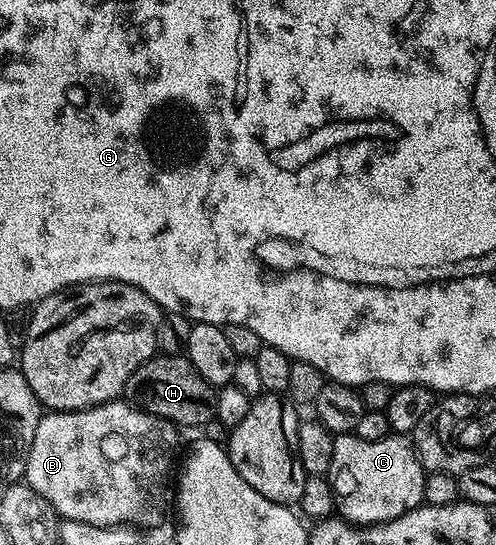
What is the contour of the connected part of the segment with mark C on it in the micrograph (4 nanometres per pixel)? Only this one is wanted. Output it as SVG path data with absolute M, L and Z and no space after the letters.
M354 432L335 435L329 481L338 513L352 524L375 526L378 522L397 520L405 516L405 512L424 505L426 479L427 474L410 437L361 440Z

